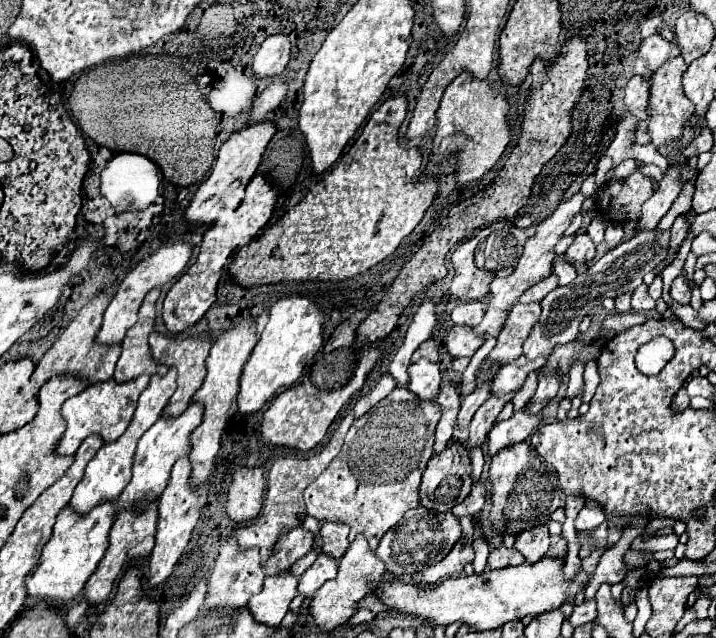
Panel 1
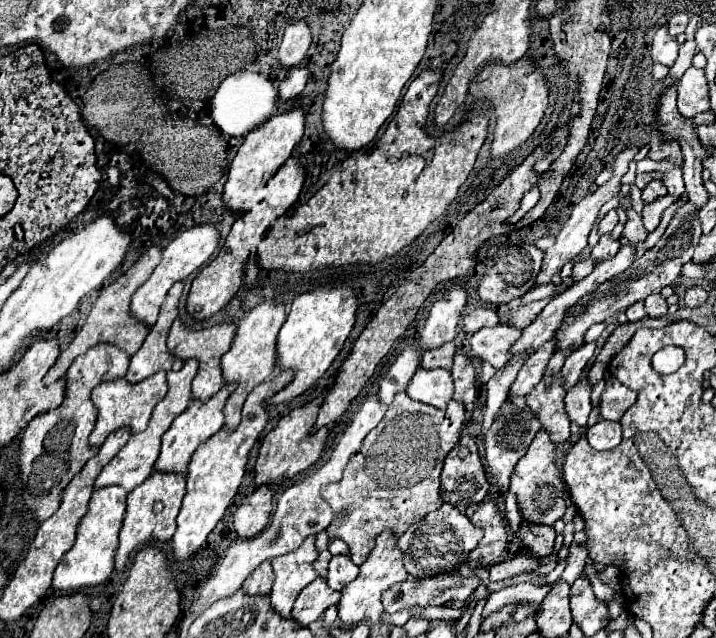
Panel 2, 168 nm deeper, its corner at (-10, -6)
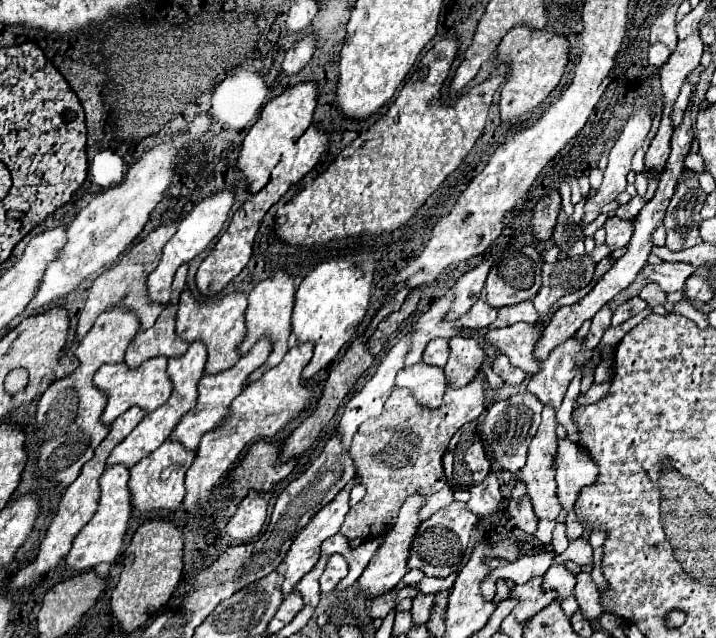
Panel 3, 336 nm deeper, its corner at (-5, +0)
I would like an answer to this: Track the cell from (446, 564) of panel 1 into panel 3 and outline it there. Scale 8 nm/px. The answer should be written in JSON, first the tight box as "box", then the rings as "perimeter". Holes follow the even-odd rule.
{"box":[367,587,421,619],"perimeter":[[[405,587],[405,589],[399,589],[399,591],[393,589],[393,591],[389,591],[389,593],[373,599],[373,603],[367,607],[367,613],[369,613],[373,619],[385,617],[401,599],[405,599],[405,597],[415,599],[417,595],[421,595],[421,591],[419,591],[417,587]]]}

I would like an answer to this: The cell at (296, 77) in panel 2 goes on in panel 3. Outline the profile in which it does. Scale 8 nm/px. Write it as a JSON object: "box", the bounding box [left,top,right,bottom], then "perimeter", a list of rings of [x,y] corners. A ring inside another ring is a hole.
{"box":[283,37,315,75],"perimeter":[[[305,37],[301,41],[297,41],[287,53],[285,53],[285,61],[283,61],[283,73],[285,75],[297,75],[313,57],[315,51],[315,41],[313,37]]]}

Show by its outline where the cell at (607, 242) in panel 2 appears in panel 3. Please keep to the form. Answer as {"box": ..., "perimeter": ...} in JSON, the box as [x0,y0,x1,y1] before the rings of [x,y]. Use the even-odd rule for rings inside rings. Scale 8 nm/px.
{"box":[605,217,633,251],"perimeter":[[[609,217],[605,221],[605,231],[607,231],[607,247],[611,251],[619,249],[619,247],[625,247],[631,239],[631,233],[633,233],[633,225],[631,221],[623,221],[619,217]]]}

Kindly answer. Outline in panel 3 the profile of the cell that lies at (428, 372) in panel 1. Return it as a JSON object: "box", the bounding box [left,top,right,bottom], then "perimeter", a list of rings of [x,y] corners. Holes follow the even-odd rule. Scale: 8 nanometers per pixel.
{"box":[395,361,445,409],"perimeter":[[[419,361],[413,367],[399,371],[395,385],[409,389],[413,397],[429,409],[435,409],[443,403],[445,375],[441,367],[433,367]]]}

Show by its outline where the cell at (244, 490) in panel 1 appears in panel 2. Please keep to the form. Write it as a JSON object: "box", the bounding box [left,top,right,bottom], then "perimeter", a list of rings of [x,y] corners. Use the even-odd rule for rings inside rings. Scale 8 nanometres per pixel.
{"box":[234,485,272,539],"perimeter":[[[260,485],[252,495],[244,497],[234,513],[234,529],[238,537],[252,539],[266,529],[272,513],[272,493],[268,485]]]}

